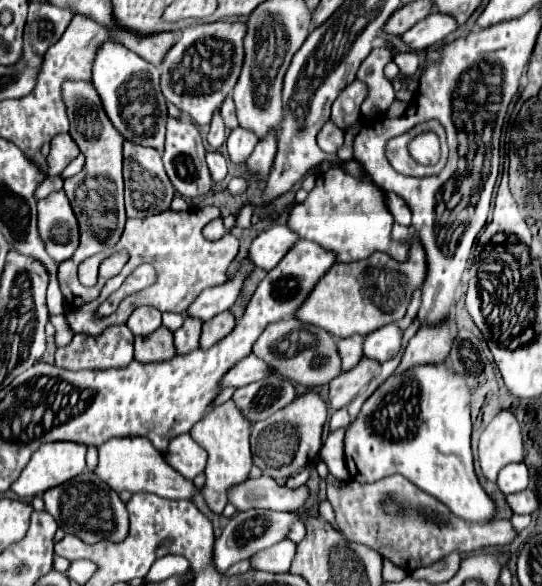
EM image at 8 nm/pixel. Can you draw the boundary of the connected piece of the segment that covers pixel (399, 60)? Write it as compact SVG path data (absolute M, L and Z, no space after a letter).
M399 52L399 54L395 54L393 62L399 66L403 76L411 76L419 68L419 54L417 52Z

